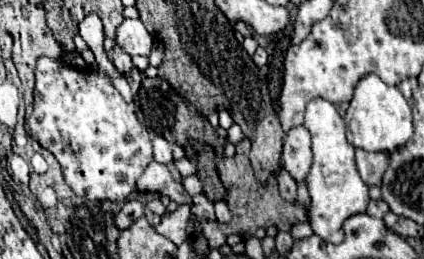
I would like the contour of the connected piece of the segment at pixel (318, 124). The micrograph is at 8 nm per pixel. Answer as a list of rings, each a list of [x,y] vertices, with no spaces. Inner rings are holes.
[[[313,99],[307,105],[305,111],[305,123],[303,123],[313,139],[313,165],[307,175],[307,189],[311,195],[309,205],[309,223],[315,235],[319,235],[325,241],[341,243],[343,241],[343,221],[351,215],[365,213],[369,203],[369,187],[363,183],[363,179],[357,173],[355,167],[355,149],[349,145],[345,135],[345,123],[343,117],[337,113],[333,103],[325,99]]]

